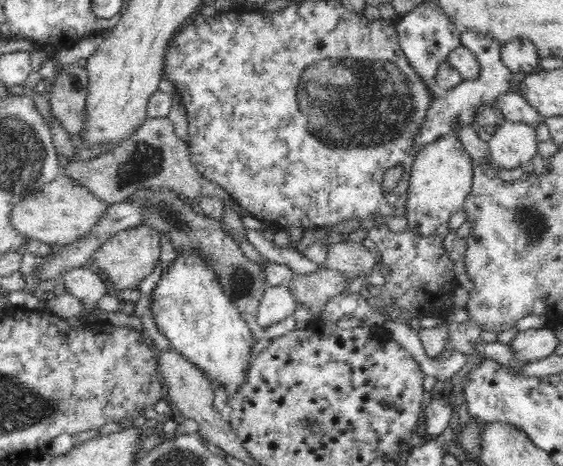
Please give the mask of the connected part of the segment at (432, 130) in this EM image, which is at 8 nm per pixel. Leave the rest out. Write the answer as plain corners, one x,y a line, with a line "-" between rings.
465,29
465,31
463,31
462,33
461,43
462,43
462,46
467,47
467,49
469,49
477,57
477,60
479,61
479,64
480,64
480,73
479,75
477,75
477,77
475,77
475,79
465,79
461,81
461,83
458,83
457,85
455,85
455,87
452,87
450,90
446,90
442,93
439,93
437,97
435,97
435,99
433,100
432,106
429,107
428,109
428,118
427,118
427,121
425,121
425,127
423,127
423,131
421,131
421,135
417,135
416,143
419,143
420,145
424,146
425,144
431,143
434,140
437,140
441,137
447,137
447,135
456,135
457,131
459,131
459,129
463,129
463,127
474,127
475,125
481,126
481,124
477,124
477,116
478,116
478,113
482,110
483,106
485,106
485,108
487,106
498,107
498,99
502,95
506,96
509,92
518,91
519,84
517,84
516,82
513,82
514,81
513,75
509,73
509,70
507,70
506,66
503,64
503,61
501,58
502,46
500,44
500,41
493,39
493,36
489,36
489,34
485,35
485,34
481,34
481,32
475,32
475,30

